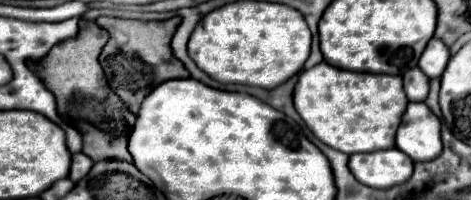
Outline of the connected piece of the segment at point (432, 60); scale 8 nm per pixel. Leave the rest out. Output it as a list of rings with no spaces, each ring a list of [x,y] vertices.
[[[430,39],[430,43],[426,45],[426,49],[418,61],[418,67],[426,73],[428,79],[436,79],[444,73],[448,61],[450,61],[448,47],[440,39]]]

